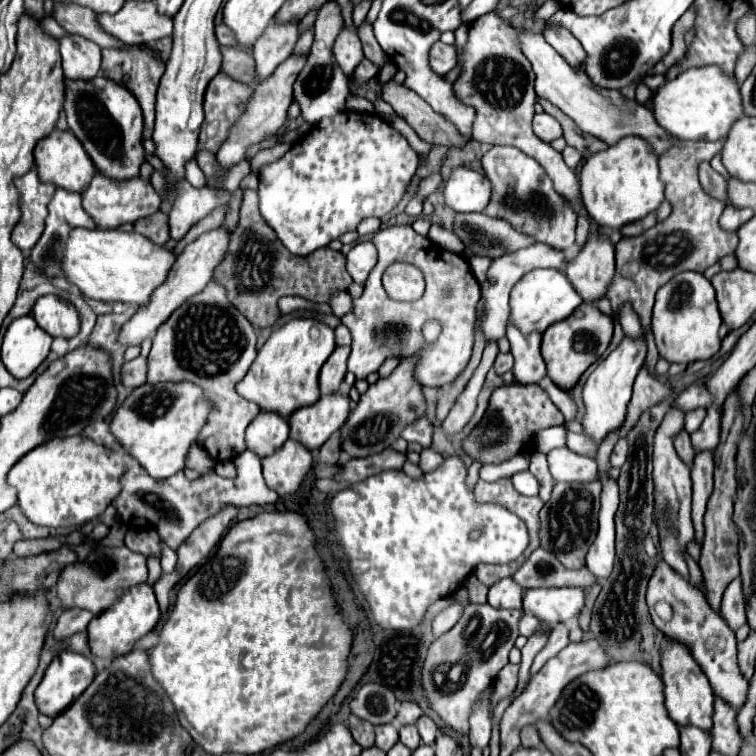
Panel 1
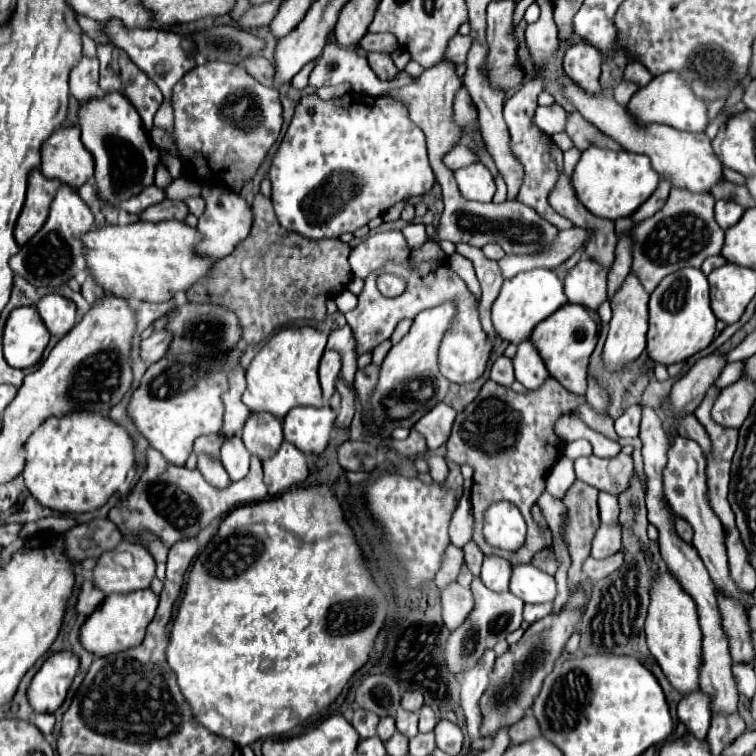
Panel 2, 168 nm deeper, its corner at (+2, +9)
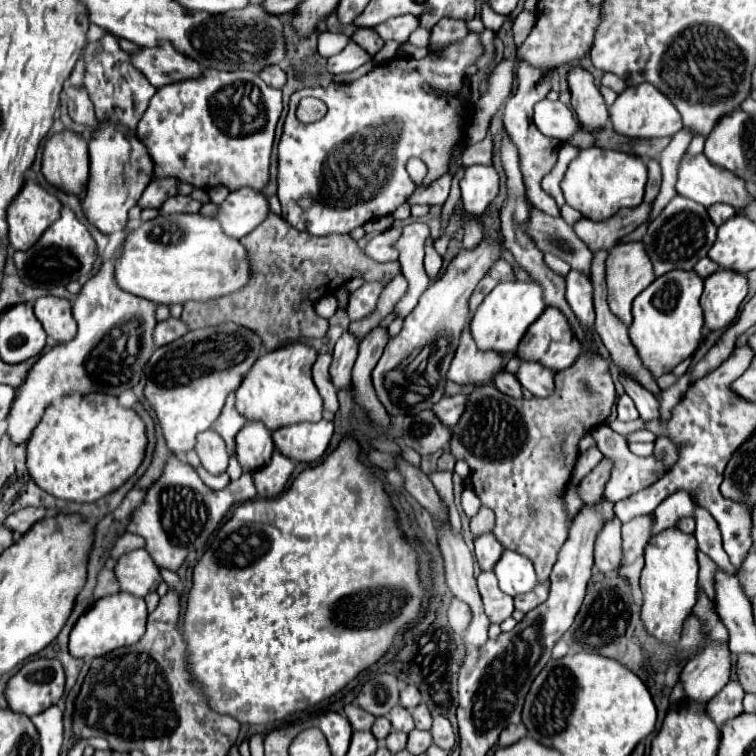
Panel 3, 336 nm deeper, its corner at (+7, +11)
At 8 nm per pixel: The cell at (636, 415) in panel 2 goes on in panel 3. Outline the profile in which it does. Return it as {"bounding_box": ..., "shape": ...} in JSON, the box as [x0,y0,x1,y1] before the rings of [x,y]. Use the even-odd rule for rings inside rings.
{"bounding_box":[617,395,639,421],"shape":[[[621,395],[617,401],[617,411],[619,411],[619,421],[633,421],[639,417],[633,399],[629,399],[627,395]]]}

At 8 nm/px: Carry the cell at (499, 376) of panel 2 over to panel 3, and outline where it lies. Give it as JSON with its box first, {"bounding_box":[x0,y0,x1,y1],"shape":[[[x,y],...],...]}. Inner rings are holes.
{"bounding_box":[495,371,523,399],"shape":[[[503,371],[503,373],[499,373],[495,377],[495,387],[501,389],[501,393],[505,393],[505,395],[509,395],[513,399],[521,399],[523,397],[521,395],[521,383],[517,381],[517,377],[513,377],[507,371]]]}

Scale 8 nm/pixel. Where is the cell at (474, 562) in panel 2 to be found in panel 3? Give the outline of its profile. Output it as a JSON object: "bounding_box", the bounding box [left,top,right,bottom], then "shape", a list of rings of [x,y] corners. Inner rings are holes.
{"bounding_box":[471,507,495,537],"shape":[[[481,507],[479,513],[471,519],[471,531],[475,537],[485,531],[491,531],[493,525],[495,525],[495,513],[489,507]]]}

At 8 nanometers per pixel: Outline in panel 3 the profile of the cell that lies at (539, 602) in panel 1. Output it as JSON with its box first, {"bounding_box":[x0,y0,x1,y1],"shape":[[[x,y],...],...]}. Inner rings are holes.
{"bounding_box":[493,549,537,597],"shape":[[[511,549],[503,551],[501,559],[493,567],[493,573],[499,579],[501,591],[511,597],[527,593],[537,585],[533,563],[525,555]]]}

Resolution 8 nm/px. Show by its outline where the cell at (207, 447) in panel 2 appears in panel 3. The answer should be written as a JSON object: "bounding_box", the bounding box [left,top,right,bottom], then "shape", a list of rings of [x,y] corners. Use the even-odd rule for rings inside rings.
{"bounding_box":[195,431,229,475],"shape":[[[213,431],[199,433],[195,451],[197,451],[205,471],[209,471],[211,475],[225,473],[227,463],[229,463],[229,455],[225,449],[225,441],[221,441],[221,437],[217,437],[217,433],[213,433]]]}

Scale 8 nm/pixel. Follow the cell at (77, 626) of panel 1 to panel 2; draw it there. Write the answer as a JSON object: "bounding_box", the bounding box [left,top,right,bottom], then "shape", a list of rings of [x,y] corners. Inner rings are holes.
{"bounding_box":[76,577,104,615],"shape":[[[86,577],[82,587],[80,587],[80,593],[78,593],[78,601],[76,601],[76,613],[82,613],[82,615],[90,615],[100,603],[104,601],[104,595],[102,591],[98,591],[96,587],[92,587],[90,579]]]}

